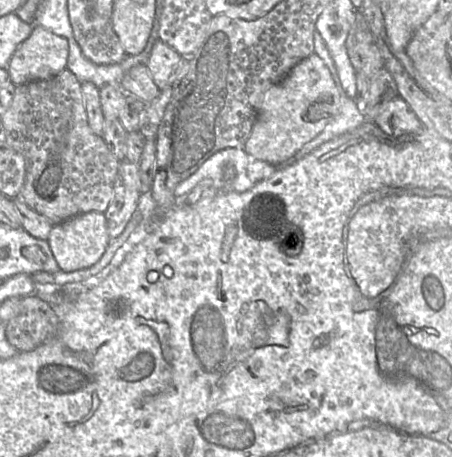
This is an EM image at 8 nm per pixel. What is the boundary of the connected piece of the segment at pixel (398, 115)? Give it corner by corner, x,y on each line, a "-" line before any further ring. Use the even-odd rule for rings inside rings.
398,95
381,107
375,124
383,133
390,136
414,133
421,129
421,123
413,110

